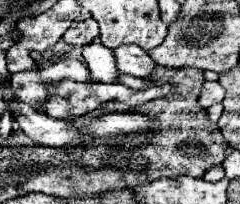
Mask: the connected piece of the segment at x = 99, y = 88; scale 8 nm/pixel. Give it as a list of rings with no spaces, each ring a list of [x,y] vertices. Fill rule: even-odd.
[[[63,80],[57,84],[55,88],[55,94],[47,100],[45,104],[45,114],[51,116],[51,118],[57,118],[57,120],[73,120],[73,118],[79,118],[91,110],[95,110],[97,106],[109,102],[109,100],[117,100],[117,102],[123,102],[123,104],[129,104],[129,106],[141,106],[153,98],[159,98],[159,96],[165,96],[169,94],[173,88],[169,86],[153,86],[153,88],[145,88],[145,90],[131,90],[123,84],[81,84],[81,82],[71,82],[71,80]]]

